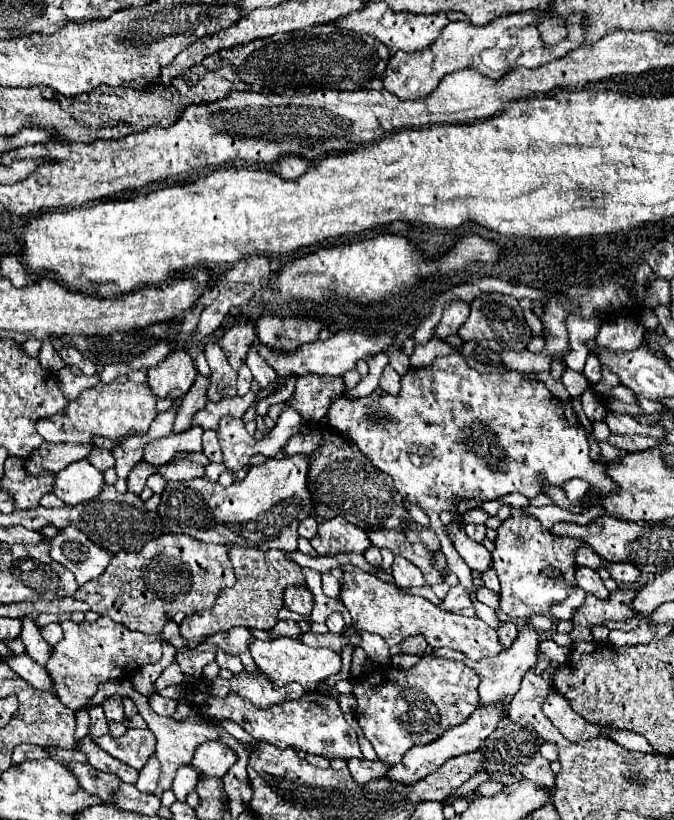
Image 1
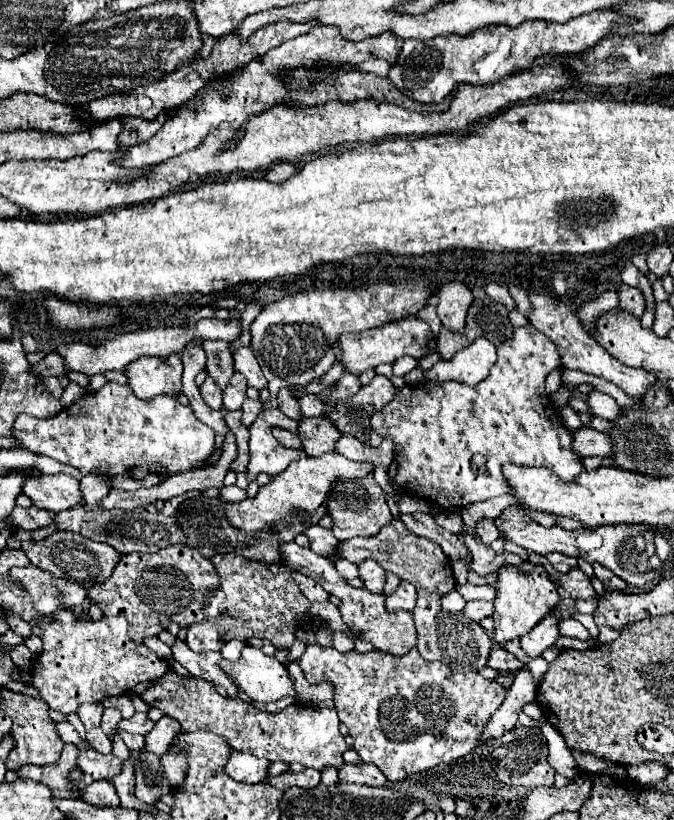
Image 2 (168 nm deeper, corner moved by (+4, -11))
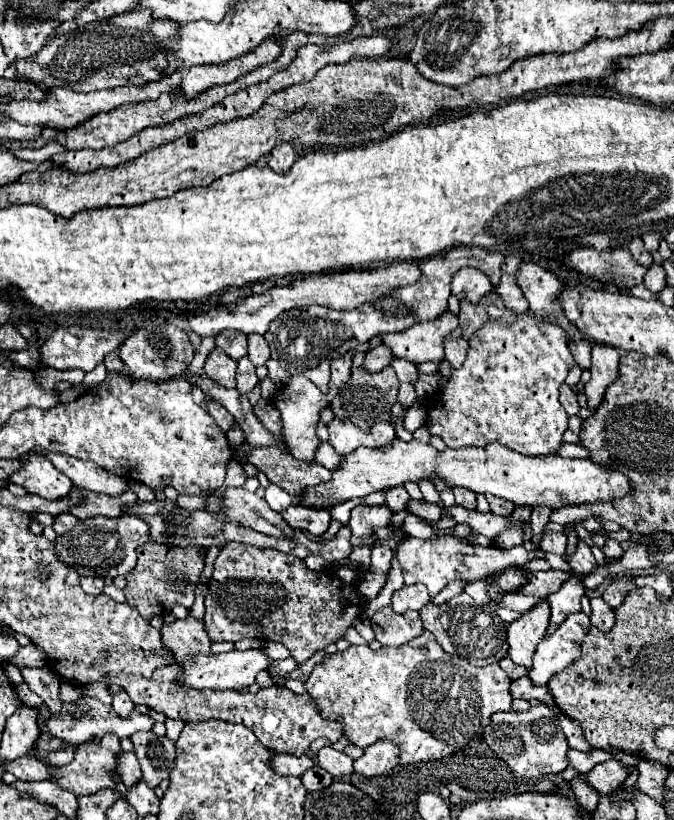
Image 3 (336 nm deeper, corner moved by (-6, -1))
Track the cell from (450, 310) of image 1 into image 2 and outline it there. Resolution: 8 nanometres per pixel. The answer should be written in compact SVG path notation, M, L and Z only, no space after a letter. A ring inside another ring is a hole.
M448 282L438 290L438 318L450 330L464 330L464 318L474 296L462 282Z

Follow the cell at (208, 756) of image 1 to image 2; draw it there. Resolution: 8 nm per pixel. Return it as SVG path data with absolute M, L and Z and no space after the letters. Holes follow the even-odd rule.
M232 750L232 756L226 764L228 776L232 776L238 782L250 782L250 784L264 782L268 778L268 770L270 770L270 760L256 758L252 754L236 750Z

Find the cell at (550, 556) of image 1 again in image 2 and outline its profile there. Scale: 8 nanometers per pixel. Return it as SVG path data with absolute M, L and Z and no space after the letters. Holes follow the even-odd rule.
M510 564L502 566L498 582L496 582L496 590L498 590L498 596L494 600L496 612L494 612L492 618L494 618L494 624L496 624L494 642L500 644L500 646L510 642L510 640L520 640L526 632L530 632L560 602L558 588L550 580L550 576L546 574L544 566L538 566L532 574L526 574L526 576L520 574L518 566L510 566Z

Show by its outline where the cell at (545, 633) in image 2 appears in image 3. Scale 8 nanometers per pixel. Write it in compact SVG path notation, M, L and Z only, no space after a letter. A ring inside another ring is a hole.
M576 580L564 582L564 586L558 592L554 592L546 598L546 602L552 608L550 622L560 626L570 614L580 612L580 598L582 596L584 596L584 588L580 586L580 582L576 582Z

